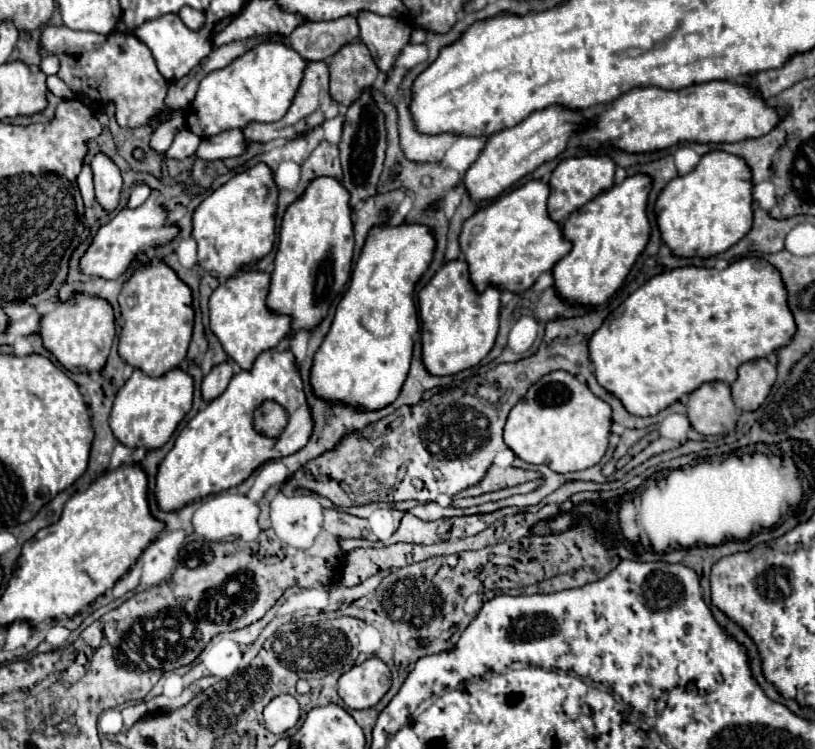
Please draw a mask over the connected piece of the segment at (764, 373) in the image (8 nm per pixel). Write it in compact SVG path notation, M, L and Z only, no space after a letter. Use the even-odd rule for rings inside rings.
M754 359L738 369L738 379L730 385L740 411L756 411L766 401L776 381L776 367L768 359Z

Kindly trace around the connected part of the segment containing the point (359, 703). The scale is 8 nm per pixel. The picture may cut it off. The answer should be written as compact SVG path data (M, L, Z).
M370 657L352 667L338 681L338 693L350 709L370 709L390 689L390 669L378 659Z

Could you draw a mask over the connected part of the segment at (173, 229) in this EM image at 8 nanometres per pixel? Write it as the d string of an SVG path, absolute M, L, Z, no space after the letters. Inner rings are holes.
M152 191L150 197L136 209L122 209L110 223L100 227L94 243L88 247L86 255L80 261L80 267L90 277L104 277L104 279L118 279L130 263L136 259L136 255L146 253L150 247L168 245L174 241L180 233L180 227L168 221L168 211L162 207L160 191Z

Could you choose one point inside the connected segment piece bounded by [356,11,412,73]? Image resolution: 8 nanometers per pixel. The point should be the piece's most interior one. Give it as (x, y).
(385, 37)

